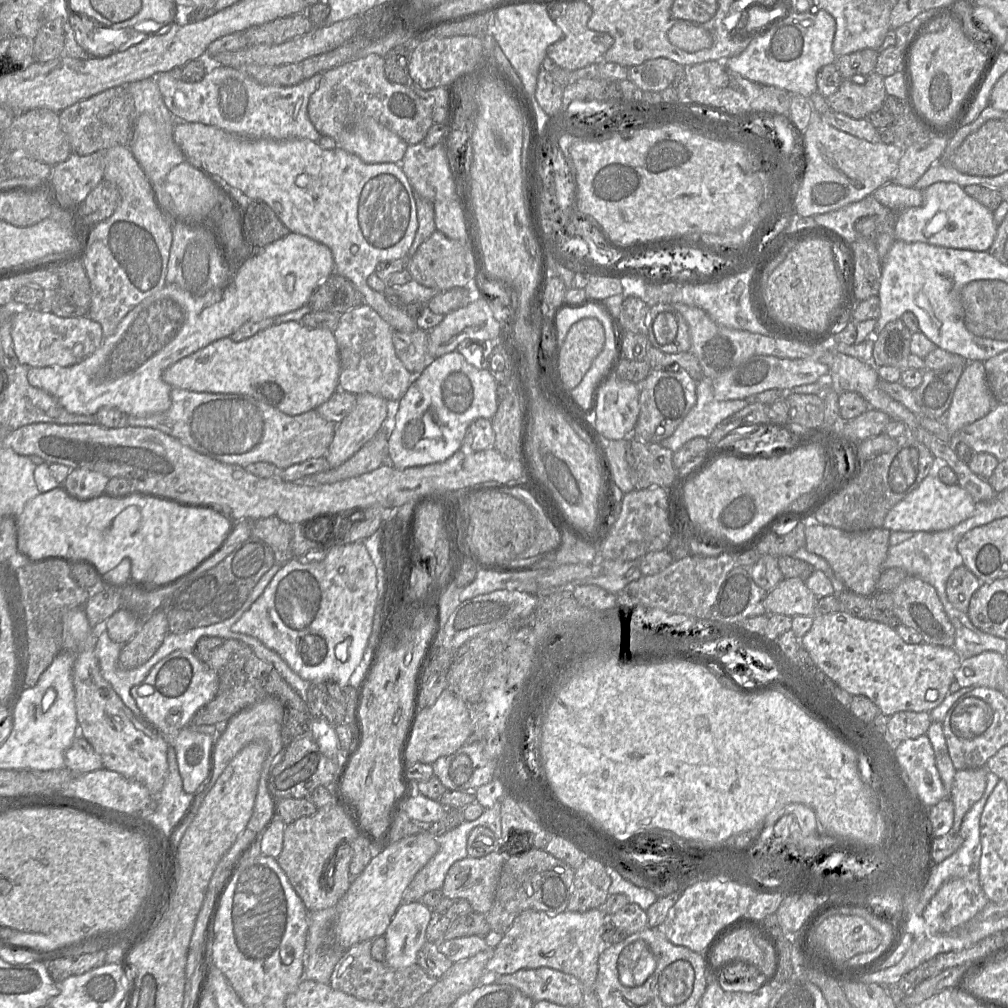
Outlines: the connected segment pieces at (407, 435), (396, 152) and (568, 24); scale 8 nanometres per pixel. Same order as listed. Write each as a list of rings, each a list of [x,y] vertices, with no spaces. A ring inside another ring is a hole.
[[[456,350],[447,353],[430,363],[419,374],[399,400],[395,416],[395,427],[388,438],[388,455],[393,467],[405,469],[442,462],[462,445],[469,426],[479,418],[491,420],[498,408],[497,381],[488,369],[477,369],[467,363]]]
[[[373,118],[361,119],[345,128],[335,142],[367,164],[399,164],[408,148],[402,138]]]
[[[579,1],[567,5],[565,13],[554,21],[562,30],[562,37],[548,47],[547,56],[557,66],[569,71],[574,71],[600,62],[604,54],[613,45],[614,39],[610,34],[588,28],[587,23],[592,14],[592,7],[587,2]]]

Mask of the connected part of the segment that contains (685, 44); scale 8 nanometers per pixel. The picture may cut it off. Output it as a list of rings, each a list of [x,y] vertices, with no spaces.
[[[678,23],[668,31],[670,43],[679,49],[694,53],[713,45],[710,30],[690,23]]]

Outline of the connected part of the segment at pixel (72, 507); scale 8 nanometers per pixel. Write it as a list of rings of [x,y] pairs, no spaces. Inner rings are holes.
[[[62,485],[30,499],[22,513],[17,516],[16,525],[17,549],[31,562],[45,556],[86,559],[95,565],[99,575],[102,576],[115,568],[123,559],[128,558],[131,561],[130,575],[136,579],[145,579],[148,569],[155,567],[153,579],[155,583],[170,582],[195,569],[223,545],[230,530],[228,519],[222,512],[184,508],[136,492],[122,498],[114,498],[104,493],[93,499],[79,500],[72,497]],[[129,506],[140,509],[139,528],[130,538],[116,537],[112,533],[112,523]]]

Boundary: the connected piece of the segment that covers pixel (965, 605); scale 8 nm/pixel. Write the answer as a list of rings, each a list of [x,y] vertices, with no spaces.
[[[962,565],[952,572],[947,581],[948,600],[957,610],[967,613],[972,596],[982,584],[966,566]]]

